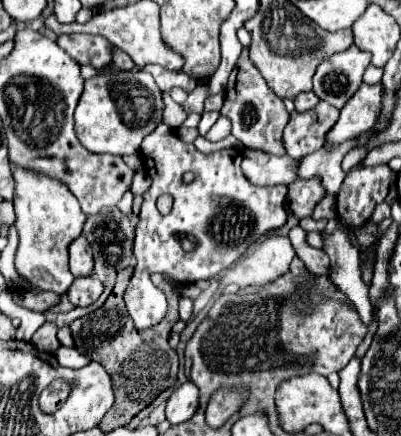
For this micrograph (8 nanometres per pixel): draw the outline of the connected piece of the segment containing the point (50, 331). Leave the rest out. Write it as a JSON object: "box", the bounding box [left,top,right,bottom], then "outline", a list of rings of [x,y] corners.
{"box":[31,322,59,354],"outline":[[[47,322],[35,332],[35,338],[31,340],[31,344],[35,344],[35,348],[39,348],[41,352],[53,354],[59,348],[59,340],[57,340],[55,334],[57,334],[57,326]]]}

